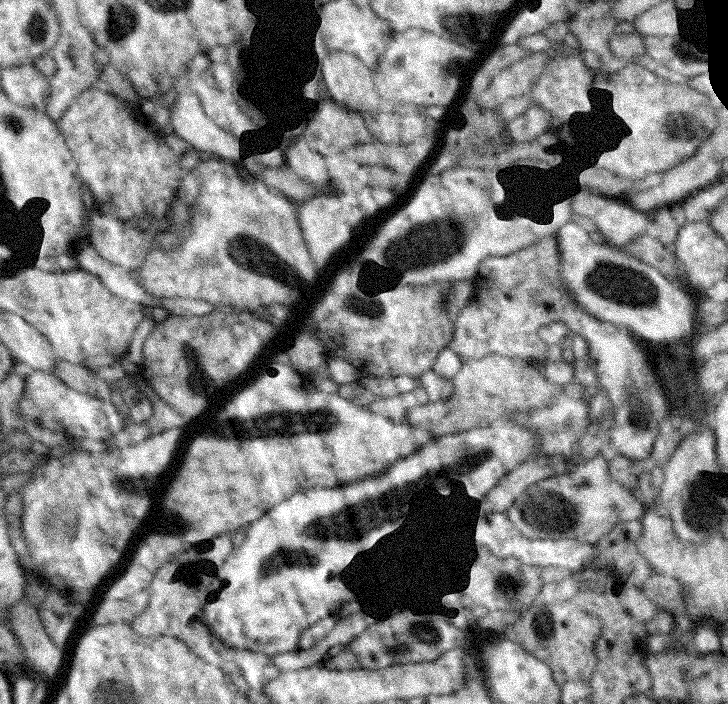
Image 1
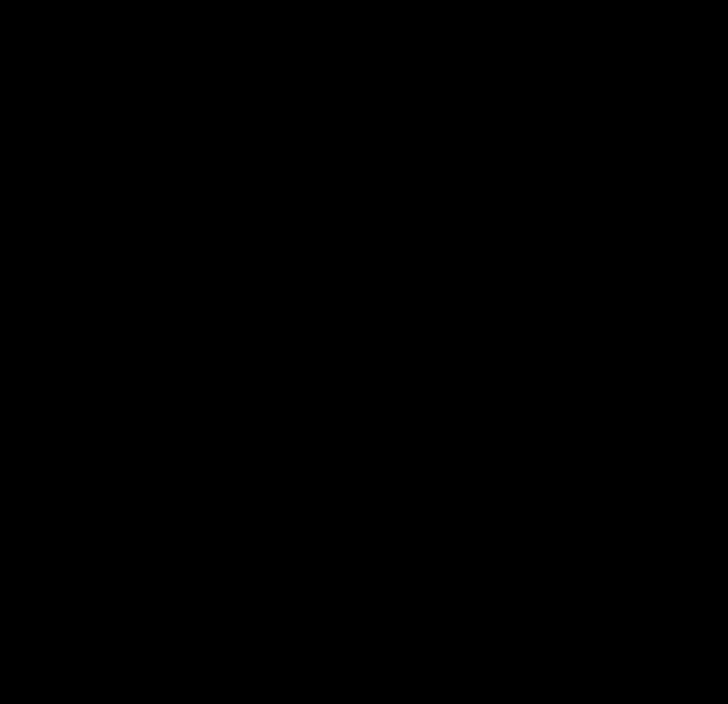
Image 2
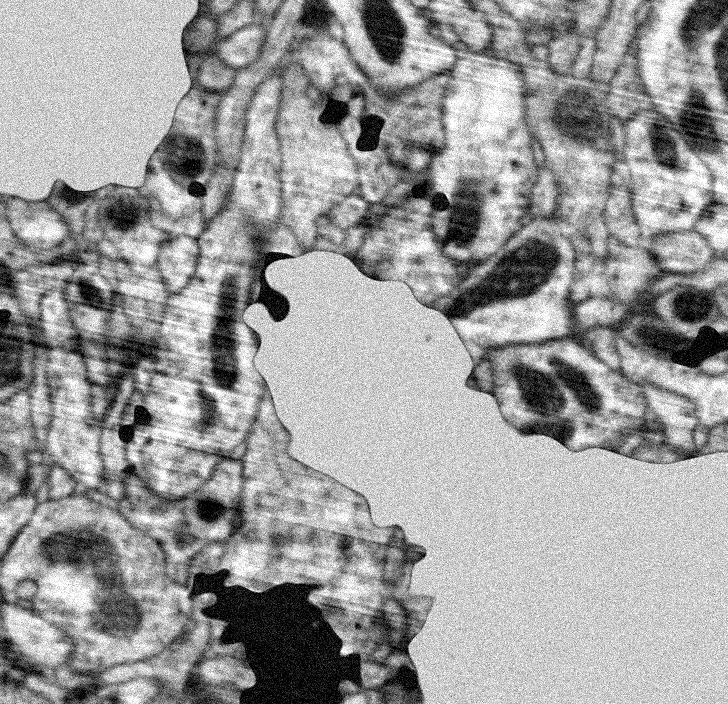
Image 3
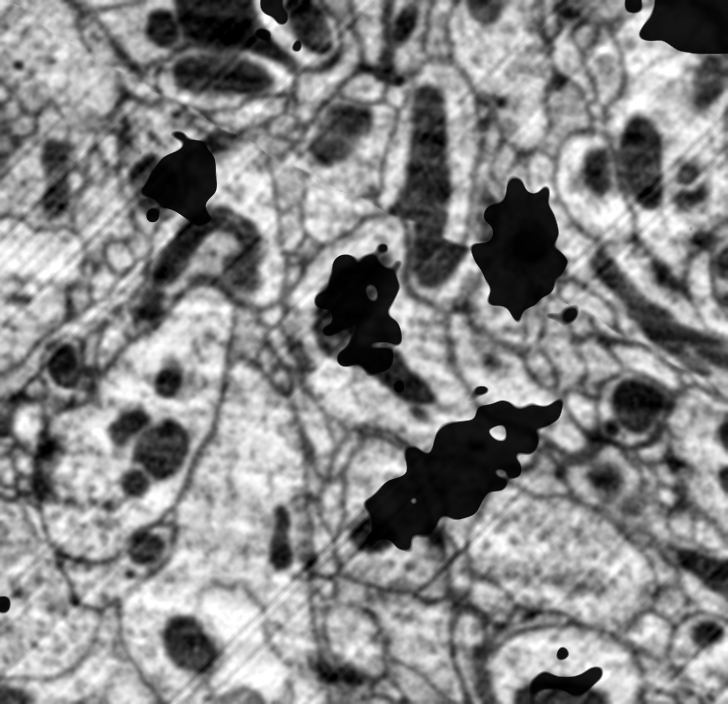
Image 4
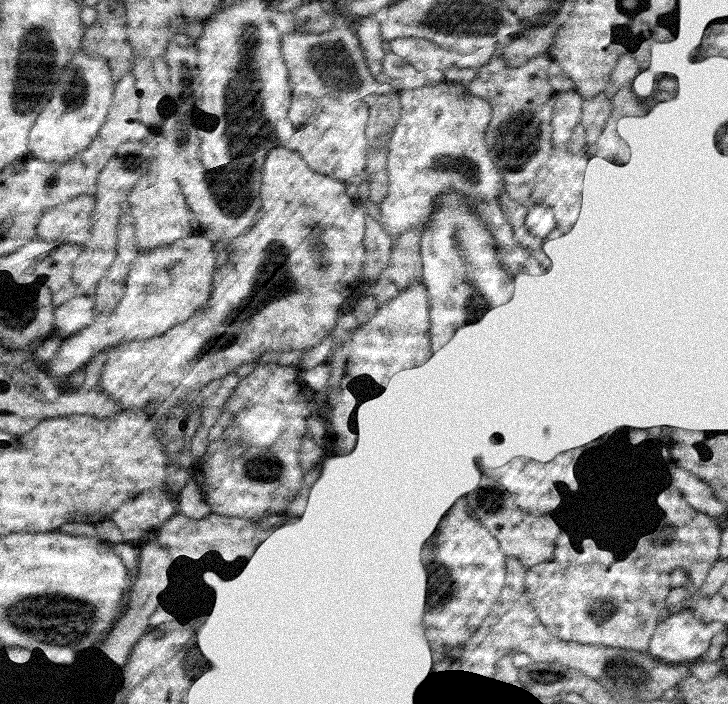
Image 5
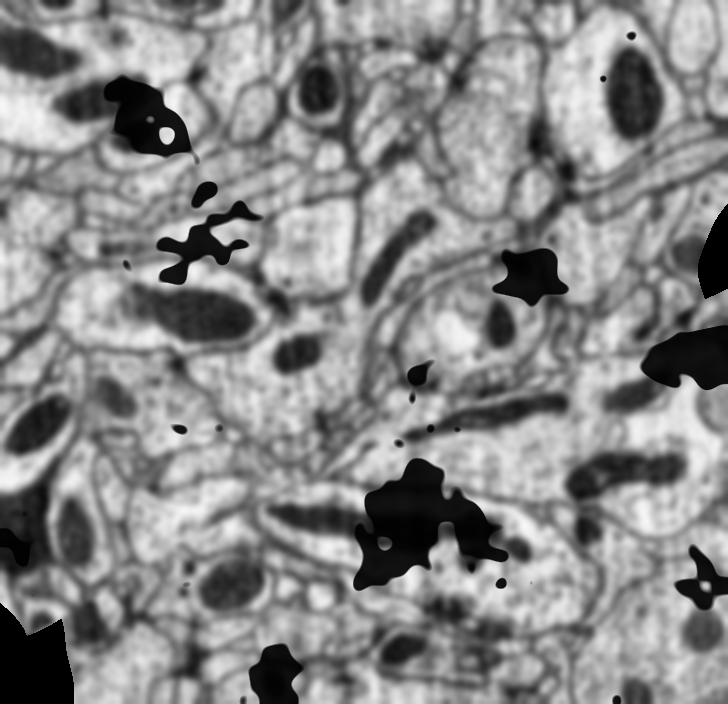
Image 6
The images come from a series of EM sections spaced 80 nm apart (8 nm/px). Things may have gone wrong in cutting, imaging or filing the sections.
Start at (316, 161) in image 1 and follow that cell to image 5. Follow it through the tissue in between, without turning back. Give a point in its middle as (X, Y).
(69, 318)

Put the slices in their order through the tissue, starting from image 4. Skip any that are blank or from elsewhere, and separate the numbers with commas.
4, 5, 6, 1, 3

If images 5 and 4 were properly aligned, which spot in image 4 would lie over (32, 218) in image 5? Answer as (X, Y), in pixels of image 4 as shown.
(625, 312)

